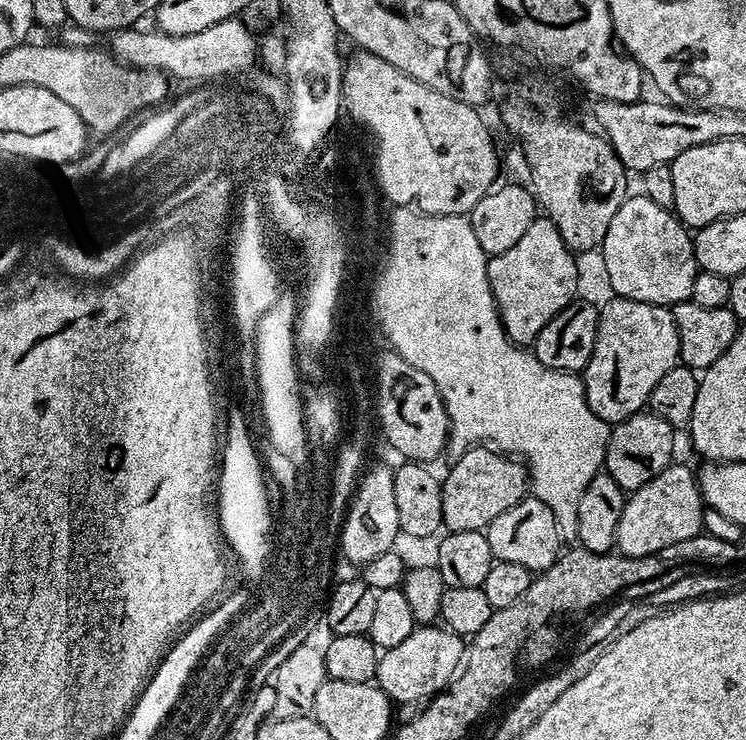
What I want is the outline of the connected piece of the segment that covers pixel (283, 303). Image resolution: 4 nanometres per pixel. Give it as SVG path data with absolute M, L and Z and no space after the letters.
M280 298L277 301L277 303L272 306L270 310L266 311L266 313L263 314L259 322L259 326L257 326L257 334L256 334L256 375L258 375L258 391L259 391L258 404L260 407L260 414L263 414L264 416L266 430L271 440L276 442L276 445L274 445L275 451L281 452L282 454L284 454L284 456L286 456L290 460L292 458L298 458L302 454L302 451L305 451L307 449L306 436L308 433L303 418L303 412L302 412L304 407L304 401L302 395L302 387L300 388L300 382L298 380L298 378L300 379L300 372L296 364L296 347L294 347L295 319L297 317L297 311L298 311L298 304L296 300L292 301L292 300L286 300L286 298Z

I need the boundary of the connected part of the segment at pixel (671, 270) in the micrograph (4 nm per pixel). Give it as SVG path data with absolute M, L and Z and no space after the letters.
M632 194L618 206L618 214L606 230L602 251L610 286L619 299L675 306L691 297L698 271L692 236L675 211L658 206L648 196Z

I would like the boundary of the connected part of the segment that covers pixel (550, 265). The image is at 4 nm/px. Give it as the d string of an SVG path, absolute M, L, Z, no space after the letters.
M540 214L510 250L488 258L488 281L504 333L514 344L532 346L542 334L542 326L577 299L576 256L562 242L554 222Z

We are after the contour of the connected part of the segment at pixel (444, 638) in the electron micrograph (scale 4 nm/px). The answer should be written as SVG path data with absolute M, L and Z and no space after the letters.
M418 626L399 646L379 653L374 683L397 705L427 701L444 691L461 671L465 647L461 637L443 626Z

